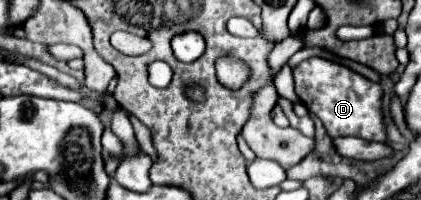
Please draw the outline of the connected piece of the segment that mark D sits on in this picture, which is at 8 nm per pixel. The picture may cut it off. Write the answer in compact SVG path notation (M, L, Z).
M323 58L305 60L295 68L293 78L301 102L323 122L330 137L359 136L373 142L387 142L387 124L381 106L383 88L379 84Z

